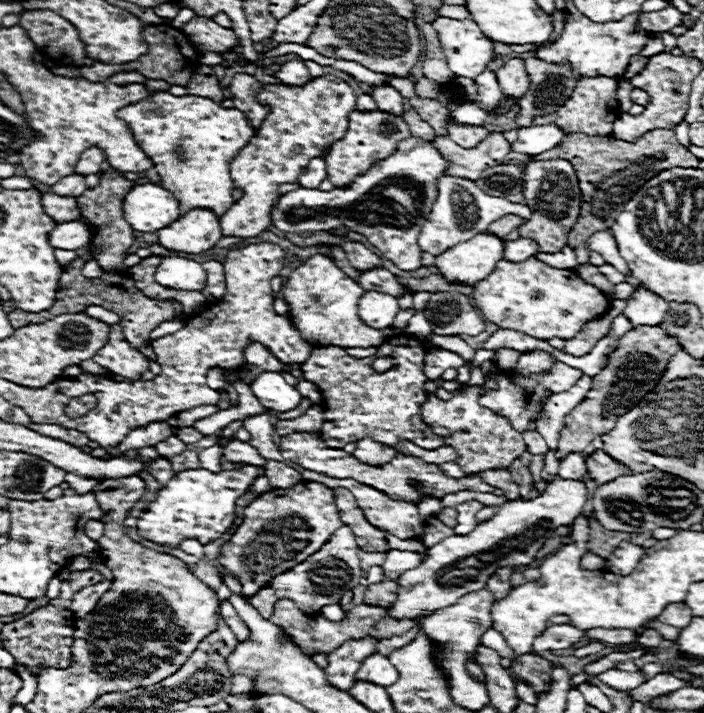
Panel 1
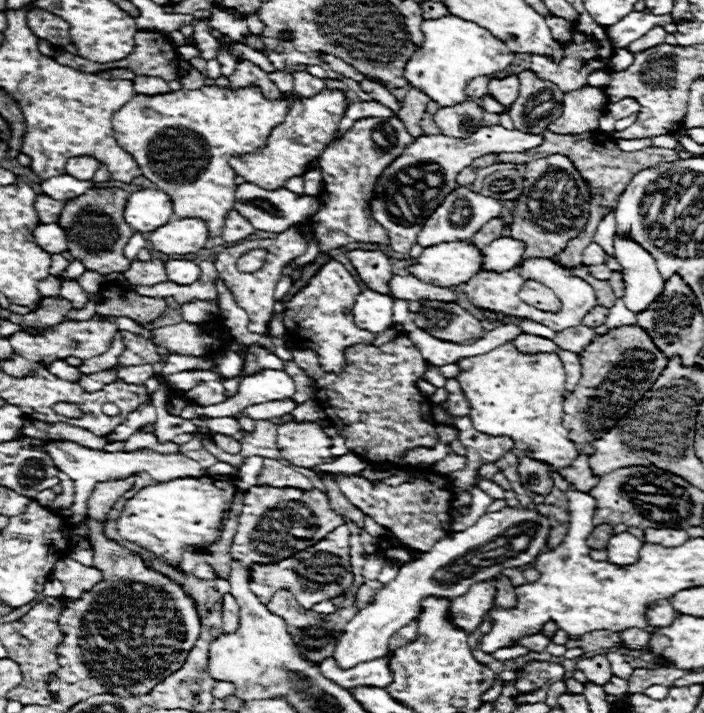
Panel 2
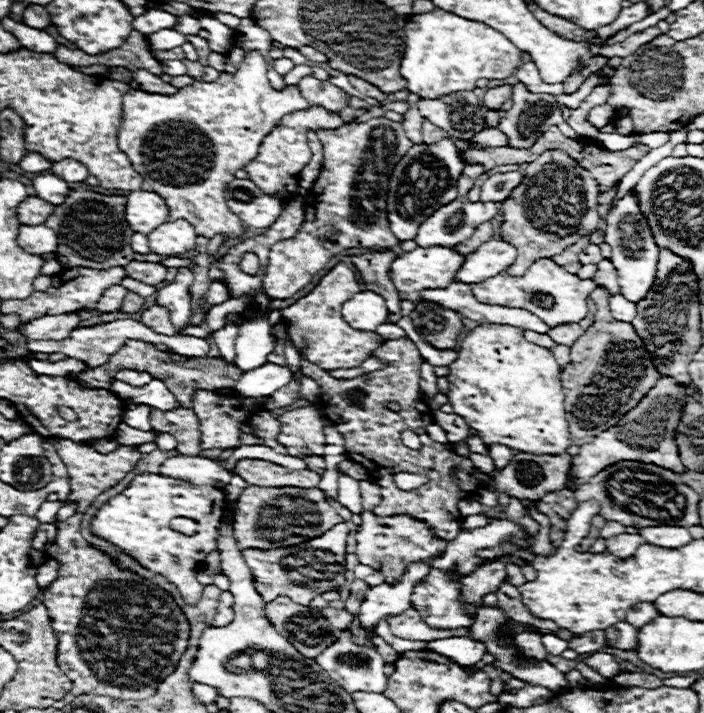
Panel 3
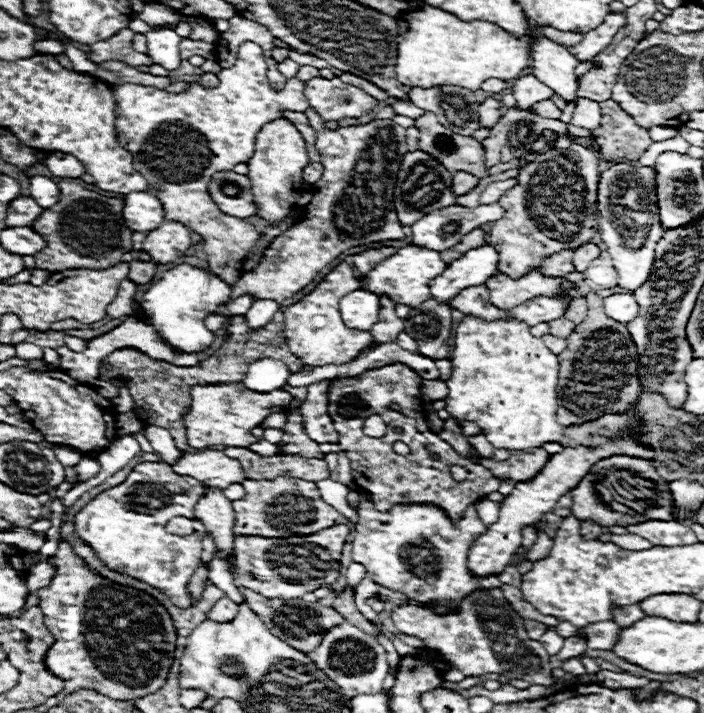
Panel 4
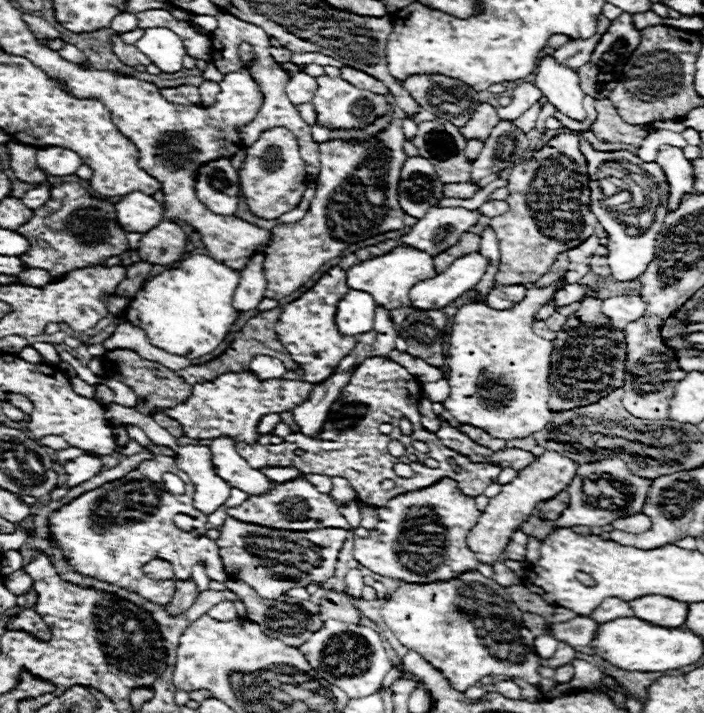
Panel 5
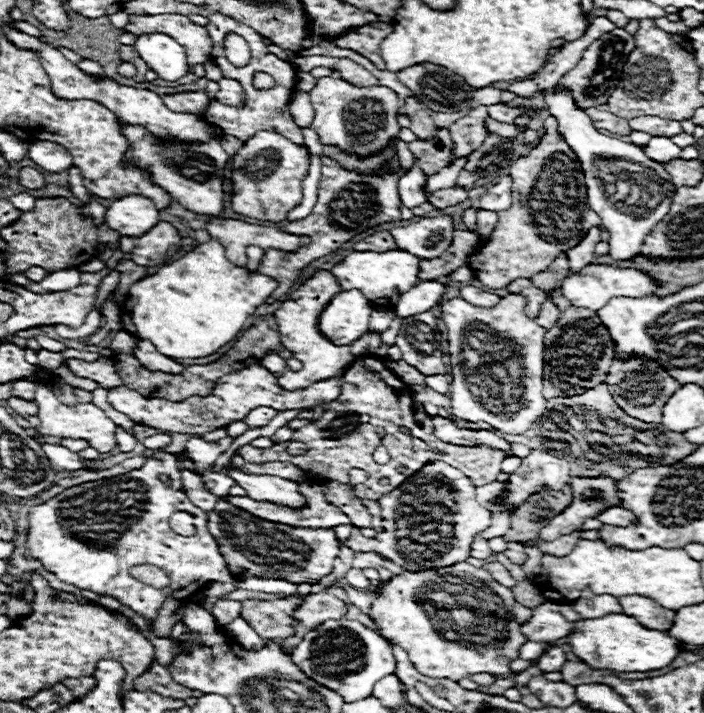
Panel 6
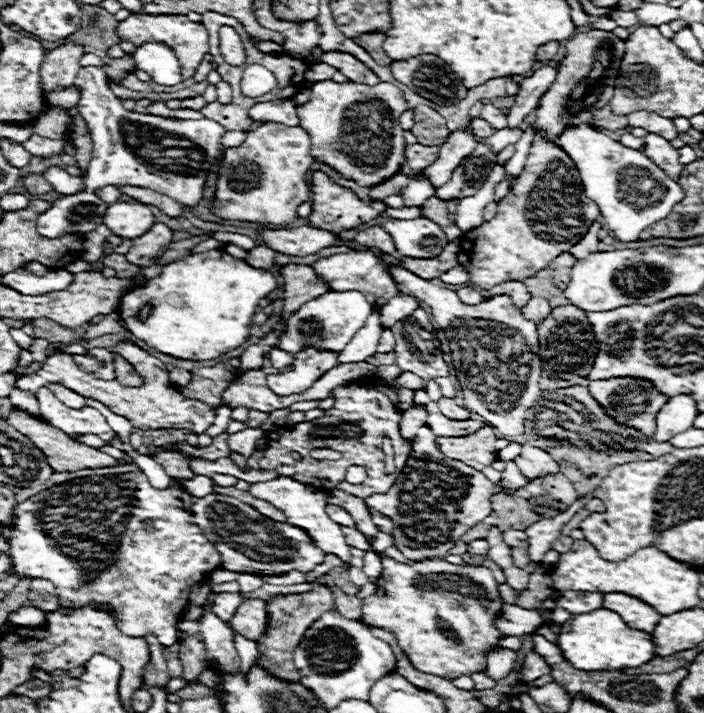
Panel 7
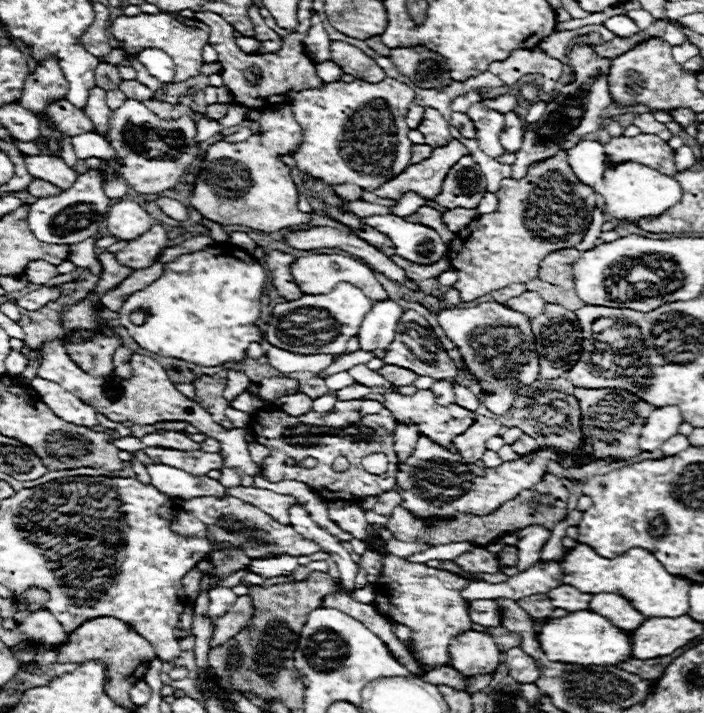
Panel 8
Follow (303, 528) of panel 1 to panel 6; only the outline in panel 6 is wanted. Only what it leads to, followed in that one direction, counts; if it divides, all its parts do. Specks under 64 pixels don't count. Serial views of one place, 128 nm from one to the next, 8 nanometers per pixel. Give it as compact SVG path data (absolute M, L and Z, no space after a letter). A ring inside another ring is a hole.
M302 482L298 488L306 500L304 508L300 508L300 510L272 504L272 502L258 502L248 496L228 496L228 502L232 502L234 506L238 506L240 510L244 510L252 516L258 516L258 518L264 518L264 520L276 522L276 524L286 524L286 526L334 528L340 524L350 524L350 518L344 512L340 512L336 506L326 502L326 498L322 494L322 486L318 486L314 482Z

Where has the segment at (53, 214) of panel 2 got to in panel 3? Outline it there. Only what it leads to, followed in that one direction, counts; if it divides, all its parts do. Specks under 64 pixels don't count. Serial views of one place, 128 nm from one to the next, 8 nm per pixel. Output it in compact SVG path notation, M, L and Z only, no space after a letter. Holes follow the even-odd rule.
M28 196L24 206L20 206L20 222L24 224L44 224L54 212L54 206L38 196Z

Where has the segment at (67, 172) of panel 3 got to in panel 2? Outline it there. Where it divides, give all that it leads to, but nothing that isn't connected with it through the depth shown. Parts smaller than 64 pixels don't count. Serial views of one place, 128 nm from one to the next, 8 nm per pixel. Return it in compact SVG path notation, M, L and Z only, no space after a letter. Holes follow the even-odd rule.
M76 156L66 162L66 172L72 174L74 178L90 180L90 178L94 178L98 166L100 166L100 162L92 156Z

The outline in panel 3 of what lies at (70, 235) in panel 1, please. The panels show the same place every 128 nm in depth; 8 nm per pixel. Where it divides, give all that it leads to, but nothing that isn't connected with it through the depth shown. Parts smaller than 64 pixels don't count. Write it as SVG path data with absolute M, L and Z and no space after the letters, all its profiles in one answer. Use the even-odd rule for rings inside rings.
M44 224L20 226L18 242L30 254L52 254L58 250L58 234Z

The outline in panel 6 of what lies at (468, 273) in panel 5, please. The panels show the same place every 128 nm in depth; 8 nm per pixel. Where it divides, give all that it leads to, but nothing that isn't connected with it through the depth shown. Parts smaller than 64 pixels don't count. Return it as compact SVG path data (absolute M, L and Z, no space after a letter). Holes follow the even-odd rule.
M446 278L424 280L416 284L414 288L410 288L400 296L396 306L392 308L394 314L400 318L408 318L420 312L428 312L430 308L436 308L446 294L446 284L448 284Z

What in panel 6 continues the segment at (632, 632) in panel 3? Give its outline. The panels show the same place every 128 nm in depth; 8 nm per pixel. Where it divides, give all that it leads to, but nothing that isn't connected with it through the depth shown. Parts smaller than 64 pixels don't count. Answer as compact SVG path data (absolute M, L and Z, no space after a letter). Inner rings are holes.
M546 602L540 610L534 610L534 616L522 624L522 630L528 640L560 644L574 632L574 622L568 622L558 610L554 602Z

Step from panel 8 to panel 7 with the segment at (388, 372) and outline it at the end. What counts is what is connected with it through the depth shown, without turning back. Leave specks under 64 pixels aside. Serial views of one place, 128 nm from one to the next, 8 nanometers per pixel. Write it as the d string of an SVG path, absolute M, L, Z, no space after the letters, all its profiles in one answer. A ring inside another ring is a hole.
M402 372L398 378L396 378L396 384L398 386L404 386L404 388L410 388L410 390L418 390L424 386L424 380L418 378L416 374L412 372Z

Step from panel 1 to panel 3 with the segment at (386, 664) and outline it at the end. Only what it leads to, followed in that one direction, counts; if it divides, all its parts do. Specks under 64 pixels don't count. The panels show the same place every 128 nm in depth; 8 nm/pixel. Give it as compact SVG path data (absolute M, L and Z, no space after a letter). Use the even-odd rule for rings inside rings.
M342 630L340 638L328 646L328 650L324 650L324 654L320 654L320 658L316 658L316 662L322 666L322 670L336 680L344 690L352 692L360 692L360 690L368 690L368 692L384 692L388 678L384 674L384 660L382 656L366 646L354 646L350 642L350 632Z

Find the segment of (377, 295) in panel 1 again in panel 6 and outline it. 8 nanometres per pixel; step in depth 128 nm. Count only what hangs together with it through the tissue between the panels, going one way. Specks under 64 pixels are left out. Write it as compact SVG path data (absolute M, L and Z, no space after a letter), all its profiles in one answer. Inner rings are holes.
M360 290L336 294L320 316L320 330L334 344L352 344L368 332L370 300Z

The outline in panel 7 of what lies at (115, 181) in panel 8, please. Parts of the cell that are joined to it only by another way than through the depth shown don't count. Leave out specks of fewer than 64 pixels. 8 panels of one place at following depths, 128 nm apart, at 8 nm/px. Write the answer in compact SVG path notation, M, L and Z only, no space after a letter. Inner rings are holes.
M104 186L104 188L100 188L96 194L98 194L98 198L104 200L106 204L112 204L112 202L116 202L116 200L120 198L120 192L118 192L114 186Z

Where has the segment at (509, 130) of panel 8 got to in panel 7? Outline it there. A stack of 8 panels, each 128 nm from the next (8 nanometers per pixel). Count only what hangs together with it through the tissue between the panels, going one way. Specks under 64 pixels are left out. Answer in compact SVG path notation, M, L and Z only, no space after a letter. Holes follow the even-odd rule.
M542 66L540 70L536 70L532 76L524 78L518 84L518 96L516 96L516 104L510 108L508 114L508 126L520 126L522 120L538 106L540 96L544 96L544 92L550 88L550 84L556 80L558 68L554 66Z

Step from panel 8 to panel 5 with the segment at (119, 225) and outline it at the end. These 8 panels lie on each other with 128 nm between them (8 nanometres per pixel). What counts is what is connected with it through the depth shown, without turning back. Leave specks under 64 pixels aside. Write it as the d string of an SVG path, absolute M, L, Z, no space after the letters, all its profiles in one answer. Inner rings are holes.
M130 192L116 202L116 220L128 232L148 232L164 220L164 208L144 192Z

